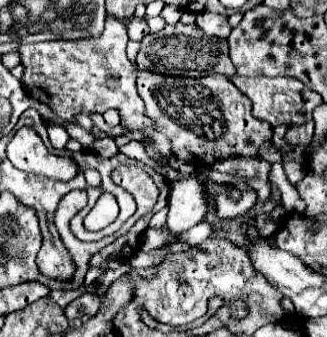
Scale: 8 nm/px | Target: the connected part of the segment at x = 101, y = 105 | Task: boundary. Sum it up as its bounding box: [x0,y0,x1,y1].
[19,16,155,134]

